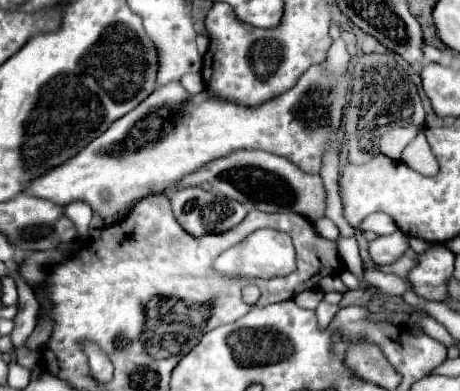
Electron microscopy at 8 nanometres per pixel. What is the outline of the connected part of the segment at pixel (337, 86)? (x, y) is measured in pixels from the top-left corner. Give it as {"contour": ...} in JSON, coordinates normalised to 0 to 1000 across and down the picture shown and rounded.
{"contour":[[[674,169],[648,205],[639,225],[583,256],[561,276],[530,276],[504,261],[474,256],[457,246],[448,230],[409,246],[391,210],[370,210],[352,225],[339,225],[300,276],[278,286],[274,297],[257,302],[222,348],[200,358],[174,394],[152,404],[148,414],[130,419],[126,430],[109,435],[104,445],[70,460],[61,486],[70,501],[113,512],[130,527],[143,527],[161,512],[183,512],[209,537],[222,558],[248,552],[261,537],[278,532],[291,512],[322,501],[322,491],[352,491],[357,481],[387,465],[396,450],[422,440],[439,419],[491,399],[522,379],[561,379],[578,384],[600,399],[617,399],[635,419],[643,419],[657,440],[691,445],[696,440],[696,399],[713,368],[713,353],[726,332],[739,327],[743,281],[752,266],[752,230],[761,210],[761,179],[748,184],[743,199],[713,194],[700,169]]]}

